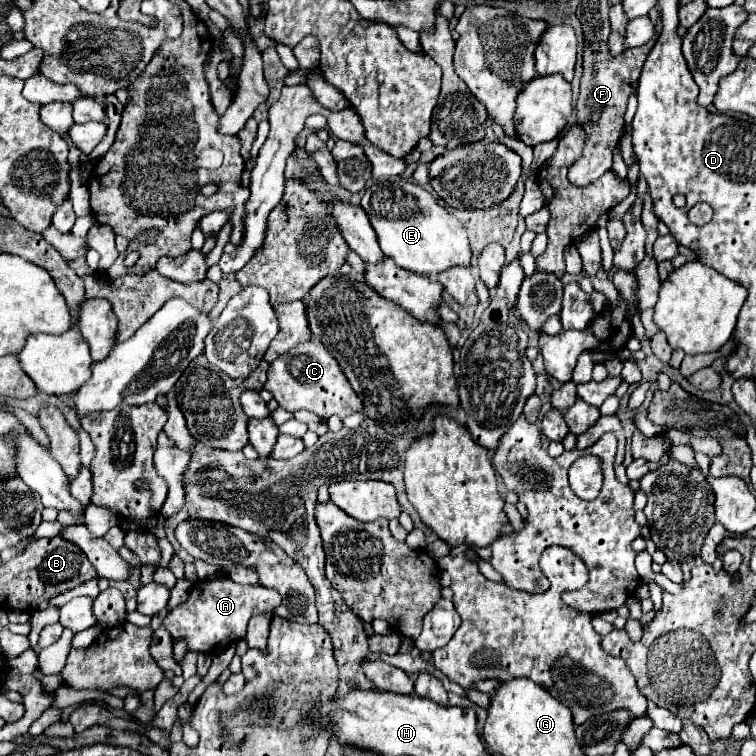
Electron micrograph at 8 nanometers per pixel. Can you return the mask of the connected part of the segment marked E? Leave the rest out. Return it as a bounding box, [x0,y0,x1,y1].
[360,177,472,275]

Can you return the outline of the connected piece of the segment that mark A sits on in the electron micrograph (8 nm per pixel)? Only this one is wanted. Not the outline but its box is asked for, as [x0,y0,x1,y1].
[162,577,280,653]

